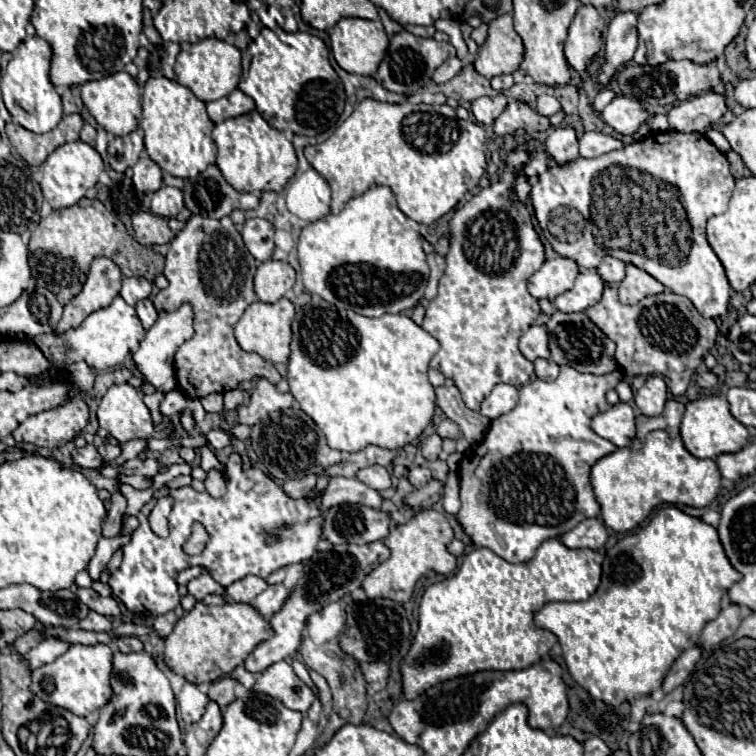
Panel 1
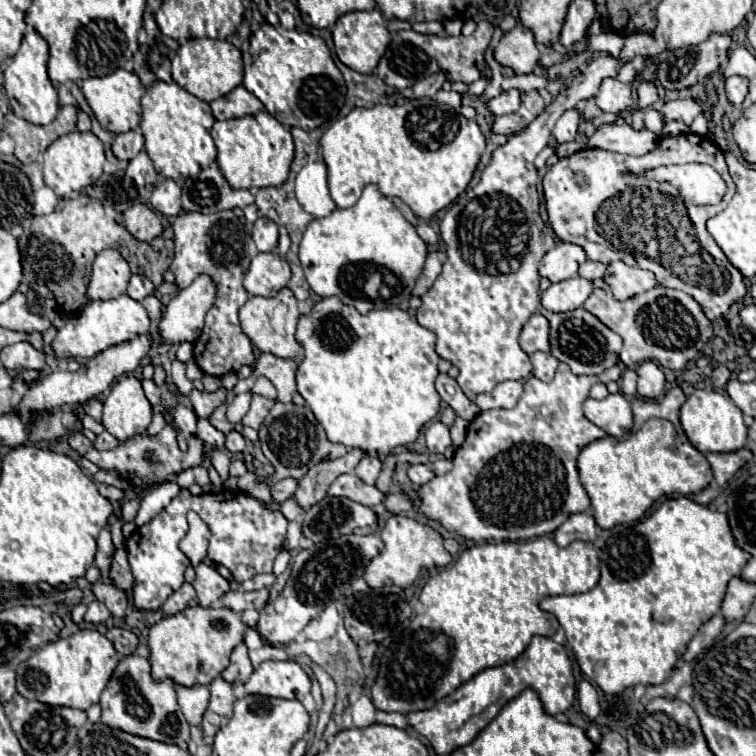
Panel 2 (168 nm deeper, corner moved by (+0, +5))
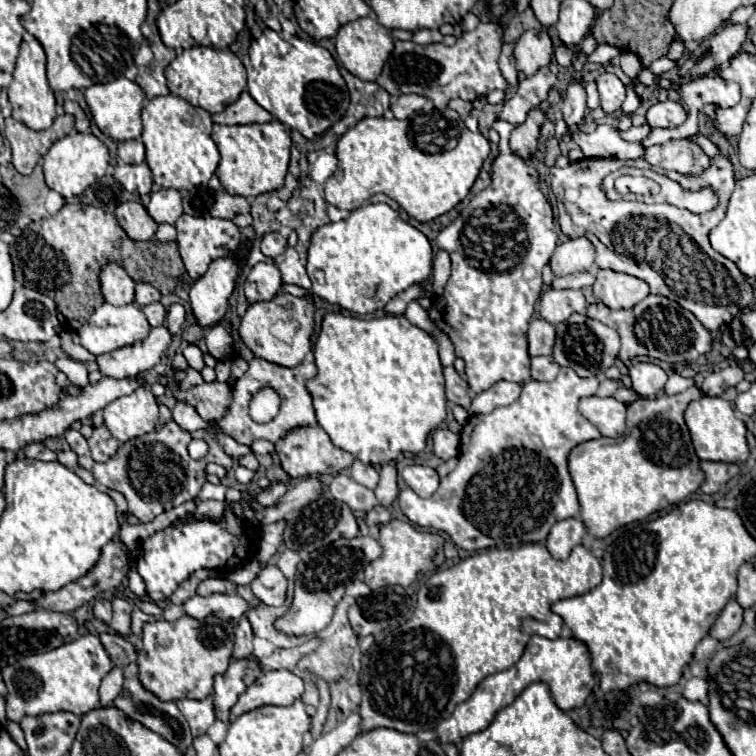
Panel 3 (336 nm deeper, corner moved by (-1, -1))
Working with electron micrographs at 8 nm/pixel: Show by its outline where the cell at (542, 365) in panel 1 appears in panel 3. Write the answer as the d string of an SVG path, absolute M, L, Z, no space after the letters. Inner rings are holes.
M532 357L532 379L552 381L556 379L560 365L552 357Z

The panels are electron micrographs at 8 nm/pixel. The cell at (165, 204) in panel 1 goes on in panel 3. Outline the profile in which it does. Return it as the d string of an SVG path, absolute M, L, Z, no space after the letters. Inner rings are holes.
M160 189L152 193L152 199L146 209L156 223L174 225L176 219L182 215L182 197L176 189Z

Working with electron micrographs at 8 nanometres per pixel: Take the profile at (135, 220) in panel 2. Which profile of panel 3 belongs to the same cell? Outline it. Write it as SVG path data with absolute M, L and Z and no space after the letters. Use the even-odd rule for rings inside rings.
M136 201L120 203L114 209L114 215L130 239L134 239L134 241L154 239L158 225L152 221L152 217L148 215L148 211L144 209L142 203L136 203Z

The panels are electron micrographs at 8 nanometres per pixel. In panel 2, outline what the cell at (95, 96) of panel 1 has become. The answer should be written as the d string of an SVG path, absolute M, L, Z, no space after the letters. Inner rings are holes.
M117 69L105 77L91 77L91 79L83 81L81 91L83 91L89 107L93 109L93 113L103 129L107 129L111 133L125 133L125 131L139 127L139 119L141 119L139 101L145 93L145 87L141 85L141 81L135 73L125 71L125 69Z

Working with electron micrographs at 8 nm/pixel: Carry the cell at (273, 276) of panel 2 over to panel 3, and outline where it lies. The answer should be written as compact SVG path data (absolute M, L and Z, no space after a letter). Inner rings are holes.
M258 263L252 267L250 275L244 283L244 293L250 303L258 301L270 301L282 285L282 277L276 265L272 263Z

